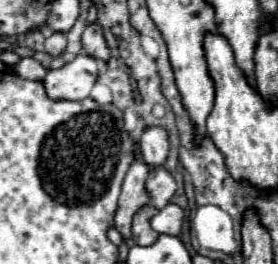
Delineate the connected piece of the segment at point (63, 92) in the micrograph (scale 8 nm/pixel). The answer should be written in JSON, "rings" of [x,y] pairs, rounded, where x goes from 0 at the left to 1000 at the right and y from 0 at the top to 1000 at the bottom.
{"rings":[[[281,208],[230,254],[173,269],[173,284],[158,292],[158,330],[180,375],[295,383],[324,360],[345,299],[353,223],[324,208]]]}

